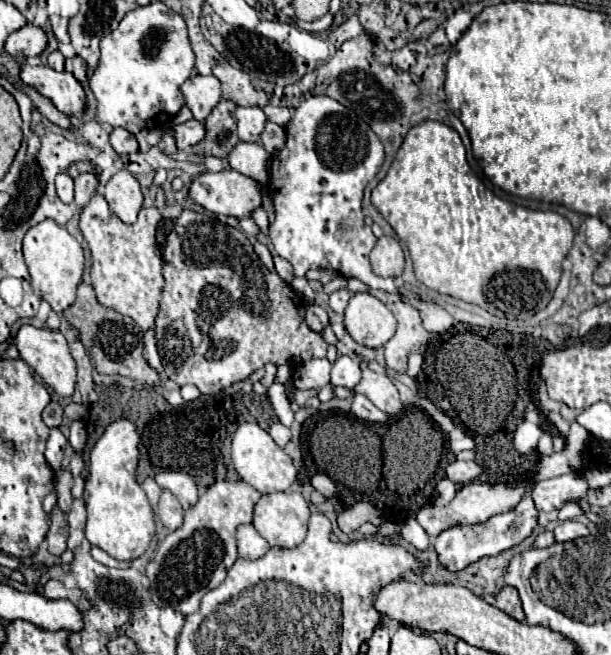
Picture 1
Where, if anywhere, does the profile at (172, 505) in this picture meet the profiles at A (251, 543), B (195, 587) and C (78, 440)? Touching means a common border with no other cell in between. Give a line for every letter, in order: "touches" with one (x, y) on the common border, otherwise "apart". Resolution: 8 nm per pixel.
A: apart
B: touches (181, 525)
C: apart

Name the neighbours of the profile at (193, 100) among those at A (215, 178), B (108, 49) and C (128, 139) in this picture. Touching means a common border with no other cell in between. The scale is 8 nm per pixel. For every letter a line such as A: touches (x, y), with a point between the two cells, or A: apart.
A: apart
B: touches (182, 83)
C: apart

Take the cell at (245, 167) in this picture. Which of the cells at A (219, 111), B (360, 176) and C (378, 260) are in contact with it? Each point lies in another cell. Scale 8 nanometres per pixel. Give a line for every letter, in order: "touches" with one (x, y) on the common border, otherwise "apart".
A: touches (232, 149)
B: touches (269, 170)
C: apart

